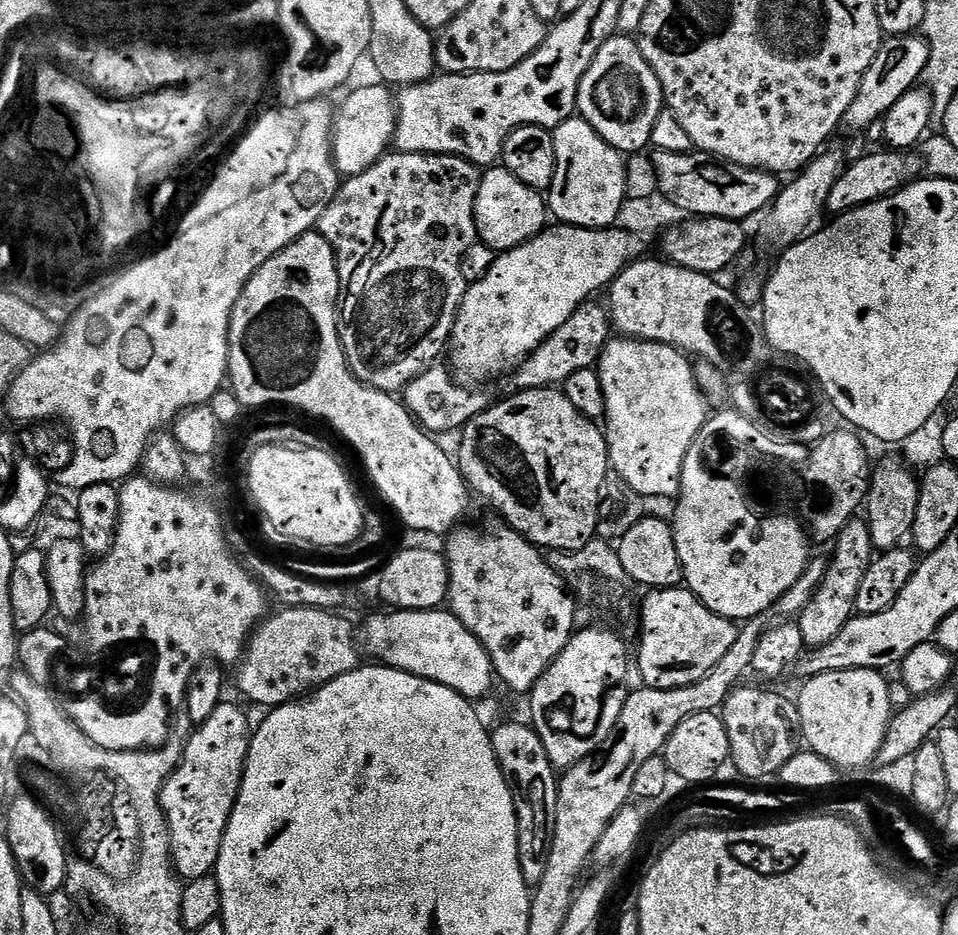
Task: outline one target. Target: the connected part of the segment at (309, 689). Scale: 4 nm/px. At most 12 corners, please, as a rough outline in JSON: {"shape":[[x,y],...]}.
{"shape":[[285,607],[252,633],[236,684],[264,710],[362,664],[351,622]]}

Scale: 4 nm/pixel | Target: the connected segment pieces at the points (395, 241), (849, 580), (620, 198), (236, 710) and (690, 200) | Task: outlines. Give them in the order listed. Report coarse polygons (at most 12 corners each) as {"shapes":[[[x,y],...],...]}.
{"shapes":[[[396,152],[347,177],[350,370],[403,393],[445,355],[482,172]],[[863,519],[834,541],[798,623],[809,649],[850,622],[874,549]],[[586,121],[552,132],[548,211],[611,228],[627,194],[625,157]],[[221,702],[165,781],[181,881],[213,875],[253,725]],[[651,153],[658,192],[693,217],[747,221],[782,187],[707,154]]]}

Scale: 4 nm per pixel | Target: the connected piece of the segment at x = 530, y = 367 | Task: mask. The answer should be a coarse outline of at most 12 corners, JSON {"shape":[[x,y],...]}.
{"shape":[[585,302],[516,369],[516,388],[562,386],[610,339],[603,303]]}

